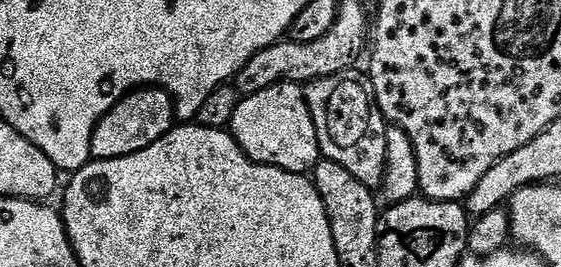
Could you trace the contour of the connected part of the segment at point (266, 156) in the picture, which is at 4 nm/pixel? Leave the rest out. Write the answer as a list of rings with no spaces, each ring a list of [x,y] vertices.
[[[279,83],[242,98],[231,124],[234,141],[252,163],[278,167],[296,175],[312,172],[323,156],[305,92],[296,83]]]

